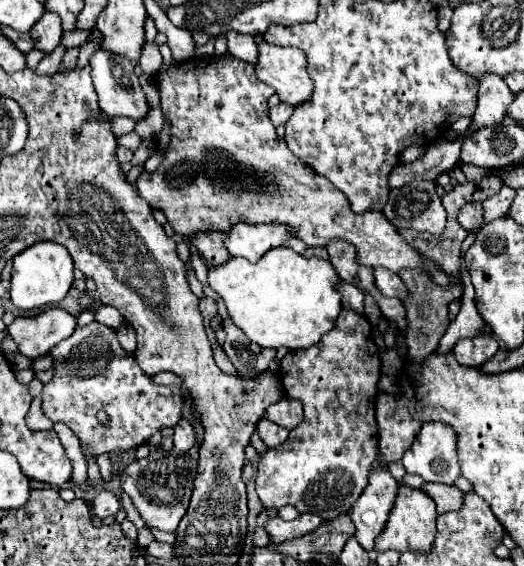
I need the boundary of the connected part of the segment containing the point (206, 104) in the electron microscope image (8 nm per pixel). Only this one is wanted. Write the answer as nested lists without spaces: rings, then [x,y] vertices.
[[[224,54],[216,60],[212,58],[192,58],[186,62],[176,62],[168,70],[160,68],[156,74],[156,90],[160,96],[160,108],[164,120],[170,122],[170,144],[162,156],[160,166],[148,174],[140,174],[136,188],[138,194],[152,206],[160,208],[170,226],[184,236],[200,230],[220,230],[228,232],[232,224],[268,224],[278,222],[288,226],[296,238],[300,238],[308,248],[326,248],[332,240],[344,240],[356,248],[356,262],[360,266],[384,266],[390,272],[400,272],[402,268],[420,268],[432,282],[440,286],[450,286],[454,276],[446,274],[436,266],[436,262],[422,260],[420,252],[388,226],[382,212],[354,214],[350,210],[348,198],[332,186],[326,178],[316,174],[308,164],[300,162],[284,140],[278,138],[276,128],[268,116],[268,98],[274,94],[272,86],[260,82],[254,74],[254,66]]]

